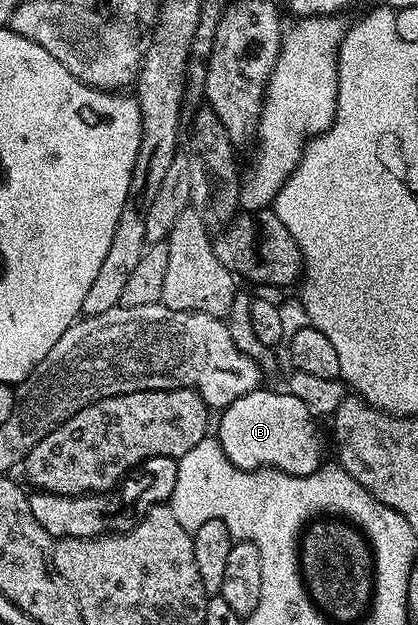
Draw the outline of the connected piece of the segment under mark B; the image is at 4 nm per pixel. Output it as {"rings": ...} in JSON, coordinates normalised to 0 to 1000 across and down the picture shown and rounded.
{"rings":[[[617,621],[526,658],[517,699],[550,739],[581,754],[646,747],[691,760],[739,760],[761,752],[773,733],[773,707],[754,685],[754,669],[725,640],[699,629]]]}

